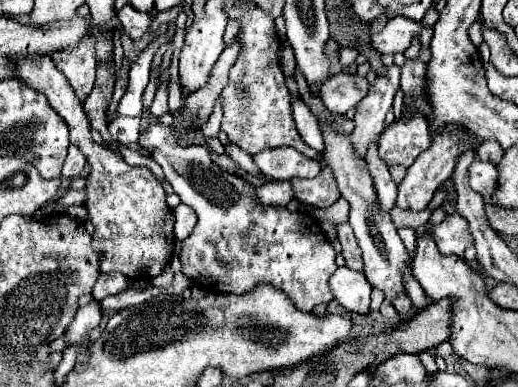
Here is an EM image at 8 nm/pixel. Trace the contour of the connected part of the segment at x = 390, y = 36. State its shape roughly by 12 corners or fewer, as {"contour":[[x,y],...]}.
{"contour":[[392,17],[372,45],[380,53],[404,53],[414,39],[428,47],[432,27]]}

